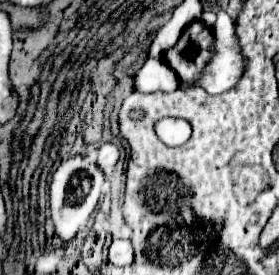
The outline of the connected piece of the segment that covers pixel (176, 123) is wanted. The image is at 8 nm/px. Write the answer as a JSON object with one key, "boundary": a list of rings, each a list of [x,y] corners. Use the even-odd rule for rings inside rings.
{"boundary":[[[161,118],[155,124],[155,132],[167,146],[179,146],[191,138],[191,124],[183,118]]]}

